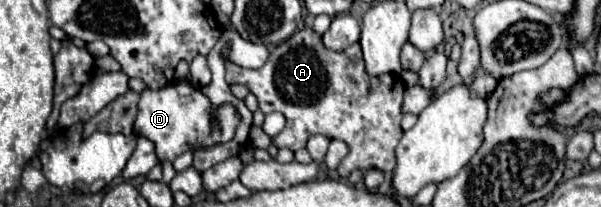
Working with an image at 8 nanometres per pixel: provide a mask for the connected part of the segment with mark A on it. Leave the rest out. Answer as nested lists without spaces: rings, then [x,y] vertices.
[[[303,28],[277,44],[263,68],[249,70],[233,64],[227,46],[223,48],[223,58],[229,84],[247,86],[249,92],[257,96],[263,114],[277,110],[287,118],[283,132],[273,138],[277,148],[295,152],[307,146],[309,136],[323,134],[329,140],[345,142],[349,148],[349,154],[339,166],[341,178],[347,178],[353,170],[377,168],[381,172],[393,172],[395,146],[403,136],[399,124],[403,118],[401,102],[405,84],[397,76],[379,76],[373,92],[373,80],[365,74],[359,44],[353,44],[343,52],[333,52],[323,46],[323,40],[315,30]]]

